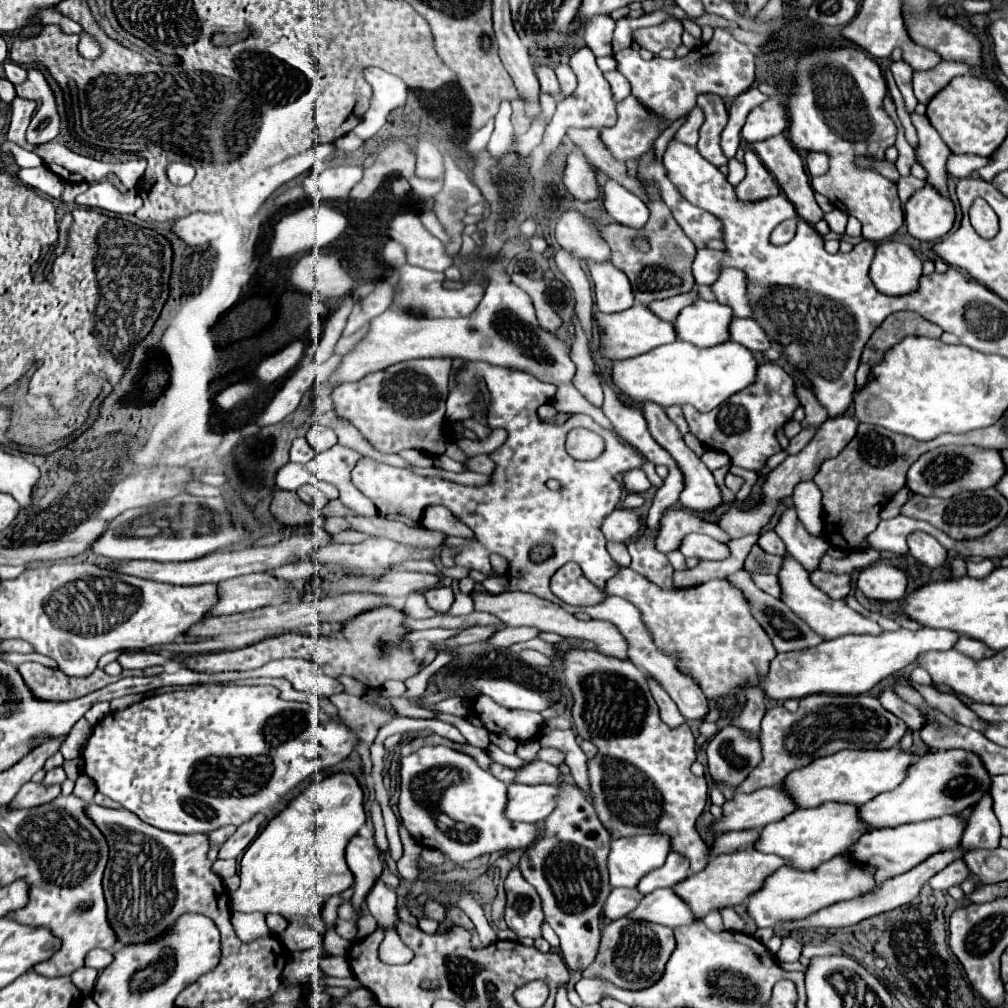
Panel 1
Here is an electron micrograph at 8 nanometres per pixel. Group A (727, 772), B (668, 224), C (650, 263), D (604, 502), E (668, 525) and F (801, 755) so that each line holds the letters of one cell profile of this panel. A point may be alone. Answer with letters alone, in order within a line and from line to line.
A
B C
D
E
F

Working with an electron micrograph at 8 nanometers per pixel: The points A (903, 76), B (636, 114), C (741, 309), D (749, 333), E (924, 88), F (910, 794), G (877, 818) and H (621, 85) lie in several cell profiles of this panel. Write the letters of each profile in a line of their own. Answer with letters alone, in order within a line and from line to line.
A
B
C
D
E
F G
H

